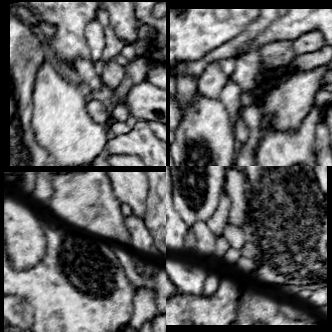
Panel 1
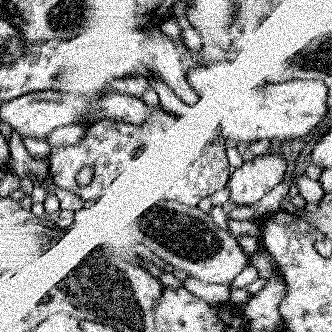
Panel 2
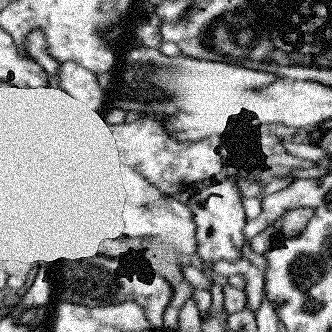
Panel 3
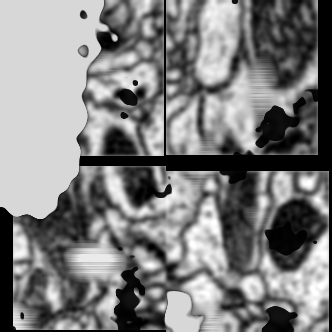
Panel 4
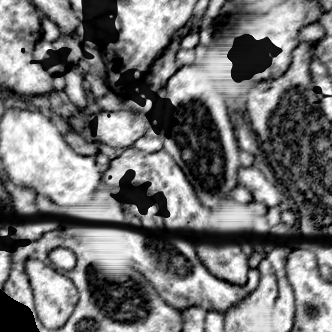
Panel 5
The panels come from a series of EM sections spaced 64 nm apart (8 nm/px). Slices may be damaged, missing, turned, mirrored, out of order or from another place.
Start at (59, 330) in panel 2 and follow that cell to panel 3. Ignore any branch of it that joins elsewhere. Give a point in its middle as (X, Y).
(65, 324)

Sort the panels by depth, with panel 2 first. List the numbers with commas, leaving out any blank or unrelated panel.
2, 5, 1, 4, 3

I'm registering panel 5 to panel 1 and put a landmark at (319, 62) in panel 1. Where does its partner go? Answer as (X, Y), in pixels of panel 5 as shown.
(273, 2)

